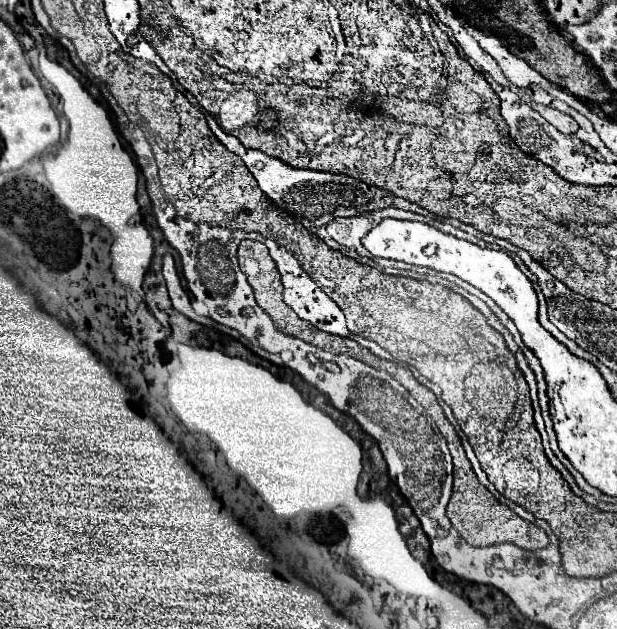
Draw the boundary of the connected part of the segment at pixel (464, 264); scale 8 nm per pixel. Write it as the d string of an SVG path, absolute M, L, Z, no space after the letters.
M383 219L363 239L363 247L373 257L403 261L417 267L429 267L441 273L457 275L459 279L483 291L493 301L509 301L509 317L513 317L513 313L525 313L525 317L533 317L533 313L537 313L537 295L531 281L519 271L513 259L503 251L483 249L469 241L457 239L453 235L445 235L431 225L415 223L415 221L399 221L399 219Z

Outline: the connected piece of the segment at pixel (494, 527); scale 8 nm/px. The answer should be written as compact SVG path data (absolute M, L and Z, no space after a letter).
M313 327L313 329L305 329L305 335L297 335L297 339L303 339L305 343L313 343L315 347L319 347L319 349L323 349L323 351L335 351L335 345L337 345L337 353L355 357L355 359L359 359L359 361L371 365L371 367L377 367L377 369L381 369L381 371L387 371L389 375L393 375L393 377L411 393L411 397L415 397L415 399L425 407L427 415L435 421L435 425L439 427L441 435L447 439L447 445L449 445L449 451L451 451L451 457L453 457L453 463L455 463L455 471L453 471L453 477L455 477L455 481L453 481L453 495L451 495L451 501L449 501L449 505L447 505L447 517L449 517L451 525L459 531L459 535L461 535L469 545L489 547L489 545L499 545L499 543L515 543L517 547L527 549L527 551L537 551L537 549L543 549L543 547L549 545L549 537L547 537L547 533L545 533L539 525L523 521L523 519L521 519L519 515L515 515L509 507L501 505L501 503L489 493L489 489L487 489L485 485L479 483L479 479L475 477L475 473L473 473L473 469L471 469L469 459L465 457L465 451L463 451L463 445L461 445L461 439L459 439L457 431L455 431L453 425L445 419L443 409L439 407L435 395L433 395L427 387L423 387L423 385L413 377L413 373L409 371L409 367L403 367L403 365L399 365L399 363L395 363L395 361L383 361L383 359L375 357L369 349L361 347L359 343L355 343L353 339L333 337L333 335L323 333L323 331L315 329L315 327Z

